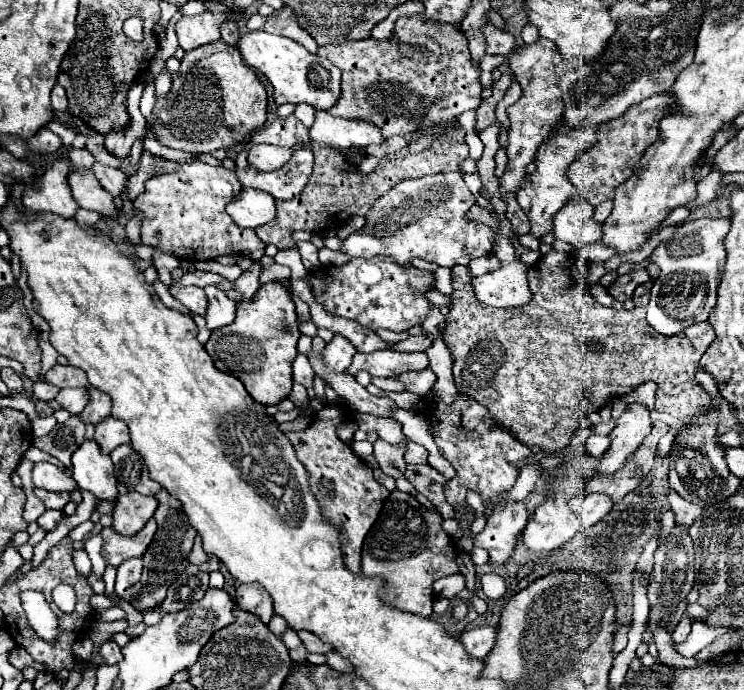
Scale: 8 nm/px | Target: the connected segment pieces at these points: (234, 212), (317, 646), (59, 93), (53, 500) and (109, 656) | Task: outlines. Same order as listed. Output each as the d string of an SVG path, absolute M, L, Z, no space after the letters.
M243 188L229 204L227 214L241 228L257 228L275 218L275 200L255 188Z
M299 630L299 632L297 632L297 636L301 638L301 642L303 642L303 646L307 648L307 652L321 652L321 654L325 654L325 652L329 652L329 650L331 650L331 646L323 644L323 642L321 642L315 634L311 634L311 632Z
M55 84L53 92L51 92L51 106L53 106L53 110L61 110L61 112L67 110L67 96L59 84Z
M35 488L33 494L45 504L45 508L57 508L57 510L63 510L63 506L69 502L69 492L67 492L67 494L51 494L51 492L45 492L45 490Z
M109 640L101 646L101 658L103 658L103 664L117 664L123 656L121 656L121 648L117 646L117 642Z

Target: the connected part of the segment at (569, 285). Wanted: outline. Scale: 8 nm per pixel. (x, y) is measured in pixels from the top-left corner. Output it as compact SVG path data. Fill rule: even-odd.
M551 250L541 256L539 266L527 270L529 290L533 292L531 302L517 308L493 308L477 300L473 290L473 274L469 266L451 268L453 284L453 304L447 314L447 328L441 332L445 346L453 358L453 376L457 390L475 398L479 404L487 406L491 416L499 420L507 430L515 434L521 444L537 444L545 452L557 452L567 446L569 436L579 426L579 420L589 412L599 412L607 402L633 392L647 380L657 384L654 409L669 412L679 420L689 420L701 412L711 400L709 394L695 382L693 374L699 358L713 342L715 332L709 322L699 322L689 326L685 332L675 336L663 336L655 332L645 320L645 308L635 306L633 310L615 310L601 306L591 296L591 286L587 282L589 264L567 252ZM581 342L603 344L603 350L591 352L581 348Z

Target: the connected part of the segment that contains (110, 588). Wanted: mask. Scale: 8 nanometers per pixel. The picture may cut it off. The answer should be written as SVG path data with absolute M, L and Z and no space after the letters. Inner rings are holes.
M107 566L107 570L105 570L105 574L103 574L103 582L105 582L105 596L109 598L109 600L113 600L115 604L119 604L119 596L115 594L114 585L115 585L115 568L111 568L111 566Z

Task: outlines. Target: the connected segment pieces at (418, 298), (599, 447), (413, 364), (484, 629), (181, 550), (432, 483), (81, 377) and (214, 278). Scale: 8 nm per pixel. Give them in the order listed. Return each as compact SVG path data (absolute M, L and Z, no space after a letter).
M389 256L353 258L345 266L321 266L309 272L309 280L313 296L327 312L355 320L371 330L387 328L393 332L421 326L431 310L425 292L435 290L435 272L395 264Z
M589 436L589 440L587 440L587 456L599 458L599 454L603 454L603 450L607 450L607 446L609 446L607 436Z
M377 350L377 352L357 352L353 356L351 366L347 368L349 374L357 374L359 370L367 370L373 376L381 378L395 378L403 372L423 370L429 366L429 358L425 352L393 352L393 350Z
M477 626L461 634L465 650L479 660L485 660L485 656L491 652L491 648L495 646L495 638L497 638L497 626Z
M167 490L157 492L155 498L159 500L159 508L155 510L153 518L155 518L159 528L157 528L155 538L143 556L143 590L141 590L139 602L133 604L139 612L155 608L163 602L169 584L189 566L189 552L191 552L193 540L197 536L197 530L189 524L189 518L185 516L179 500L175 500Z
M407 464L405 478L417 488L417 492L421 492L425 498L433 502L433 506L445 520L455 518L453 506L443 496L443 486L447 480L439 470L435 470L429 464Z
M55 364L51 370L47 370L45 380L49 384L55 384L57 388L85 388L87 382L87 374L83 370L77 370L71 364Z
M193 270L193 272L185 272L179 280L173 280L173 282L179 284L179 286L195 284L195 286L201 286L201 288L205 288L209 284L215 284L215 286L223 286L223 290L231 290L231 282L221 278L219 274L213 274L213 272L197 272L197 270Z

